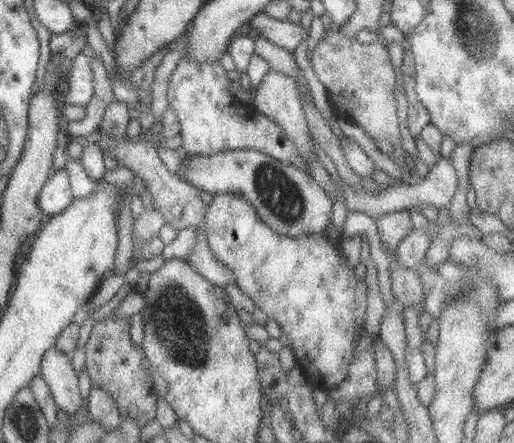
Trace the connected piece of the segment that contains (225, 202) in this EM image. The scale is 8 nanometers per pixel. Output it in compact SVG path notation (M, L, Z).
M215 193L211 195L211 200L205 206L205 214L203 214L203 224L199 225L198 231L205 235L207 245L210 253L219 261L224 267L231 270L233 274L233 281L235 285L243 292L251 301L254 307L260 308L260 311L265 313L266 317L272 319L279 324L281 333L285 335L287 347L292 351L296 366L300 369L304 376L304 383L307 386L316 386L319 389L330 390L335 388L347 374L347 366L355 354L355 343L353 343L353 336L355 336L355 328L363 328L366 317L366 285L363 279L355 275L353 267L347 266L346 261L342 258L339 249L339 240L337 243L331 243L325 239L321 233L311 235L295 235L295 237L285 236L283 234L275 233L270 227L267 227L255 213L255 208L237 194L230 193Z

